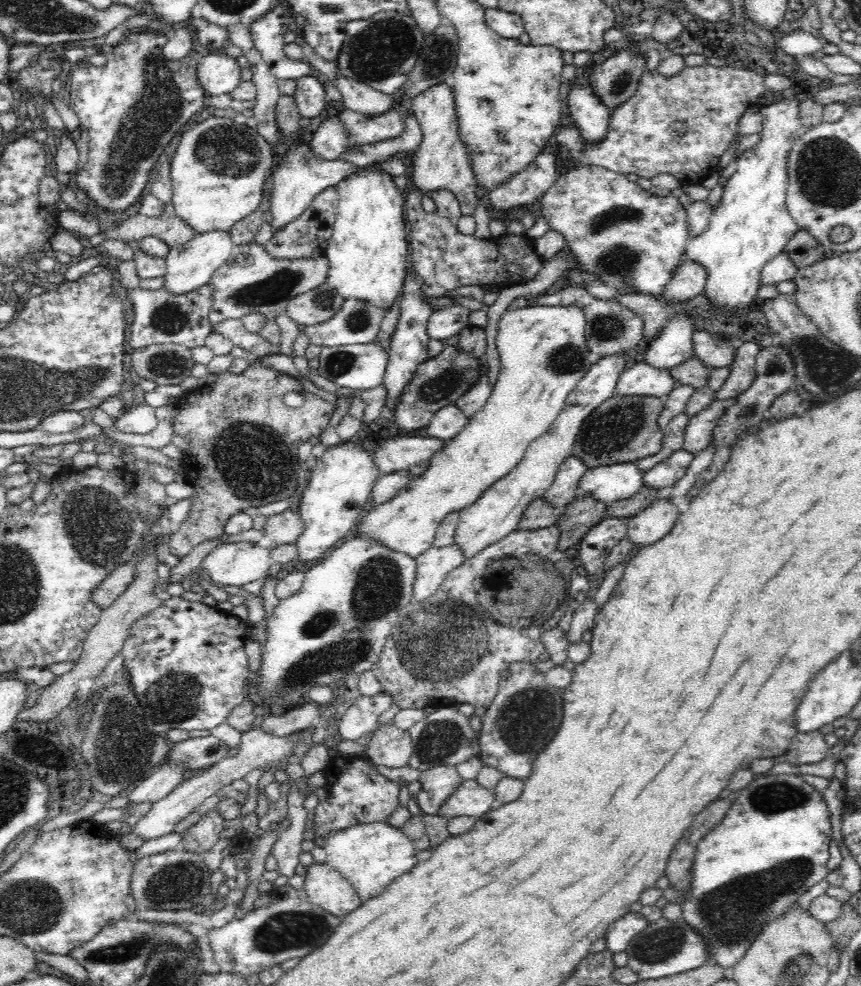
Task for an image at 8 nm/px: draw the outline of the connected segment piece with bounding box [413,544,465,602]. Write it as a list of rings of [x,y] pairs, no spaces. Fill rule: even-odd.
[[[452,544],[444,548],[430,547],[415,558],[416,576],[413,582],[413,600],[422,602],[432,596],[457,566],[464,562],[460,547]]]

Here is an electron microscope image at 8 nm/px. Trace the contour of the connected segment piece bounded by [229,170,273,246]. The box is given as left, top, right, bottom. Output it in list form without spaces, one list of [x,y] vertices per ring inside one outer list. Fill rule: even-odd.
[[[272,170],[268,171],[267,177],[265,178],[263,197],[258,208],[246,218],[236,222],[235,226],[232,226],[229,234],[235,246],[251,244],[260,228],[262,228],[262,222],[264,222],[264,216],[262,214],[271,207],[271,192],[273,191],[272,173]]]

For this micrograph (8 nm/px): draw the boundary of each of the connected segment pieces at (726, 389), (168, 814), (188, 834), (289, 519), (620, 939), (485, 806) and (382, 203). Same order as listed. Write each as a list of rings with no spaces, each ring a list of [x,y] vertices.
[[[757,340],[743,342],[734,354],[734,362],[728,379],[720,386],[720,390],[714,394],[714,400],[726,400],[740,396],[744,390],[756,379],[755,358],[760,352],[761,345]]]
[[[255,726],[252,730],[248,730],[246,734],[242,734],[240,750],[238,750],[236,756],[222,758],[211,767],[188,775],[186,780],[176,786],[166,798],[152,804],[148,814],[142,816],[132,827],[133,833],[146,841],[170,834],[174,830],[174,826],[199,807],[205,798],[210,798],[226,785],[233,785],[235,781],[242,781],[249,772],[257,768],[258,770],[275,768],[280,760],[294,755],[297,737],[300,734],[302,732],[298,731],[289,736],[284,736],[284,738],[277,738],[266,734],[260,729],[260,726]]]
[[[210,810],[187,828],[180,840],[180,848],[185,852],[207,853],[218,842],[223,824],[224,819],[215,810]]]
[[[286,509],[281,514],[268,517],[261,532],[264,537],[269,538],[276,545],[290,544],[298,540],[304,526],[304,520],[299,514]]]
[[[640,911],[622,915],[622,918],[612,922],[603,934],[607,949],[613,953],[625,951],[632,938],[642,932],[647,924],[648,920],[642,916]]]
[[[463,780],[452,796],[446,798],[438,814],[448,819],[456,816],[479,819],[483,814],[490,812],[494,799],[494,789],[487,790],[476,780]]]
[[[380,163],[362,167],[357,173],[347,176],[335,187],[338,191],[338,208],[334,221],[334,232],[328,240],[325,256],[330,269],[324,283],[340,294],[343,300],[364,300],[377,308],[390,310],[402,293],[408,267],[409,245],[404,224],[405,194],[396,188],[394,179],[380,167]]]

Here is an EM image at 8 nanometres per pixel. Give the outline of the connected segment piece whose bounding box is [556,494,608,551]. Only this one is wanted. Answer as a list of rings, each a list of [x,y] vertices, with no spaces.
[[[590,494],[578,496],[569,502],[564,507],[563,516],[556,522],[560,528],[558,549],[565,551],[578,544],[592,526],[607,517],[607,506]]]

